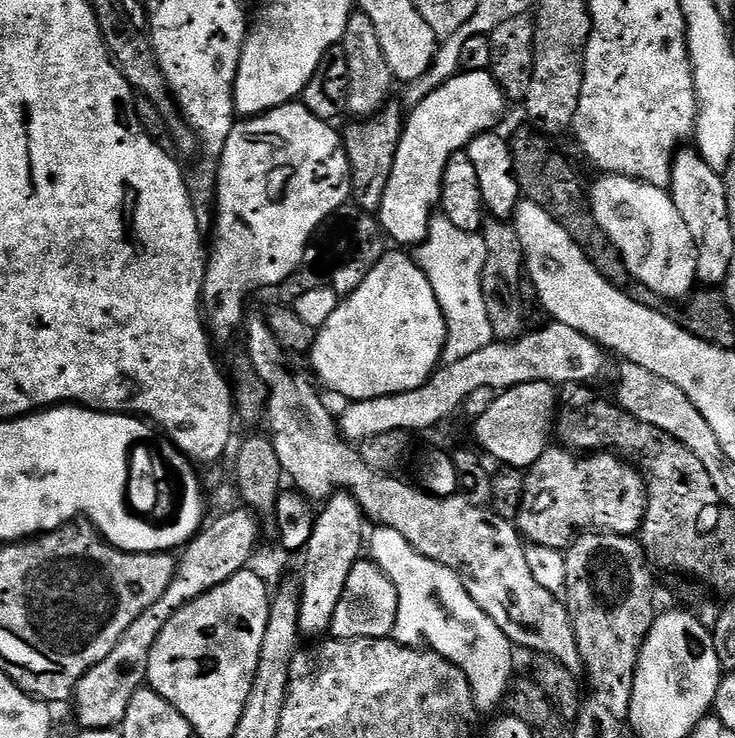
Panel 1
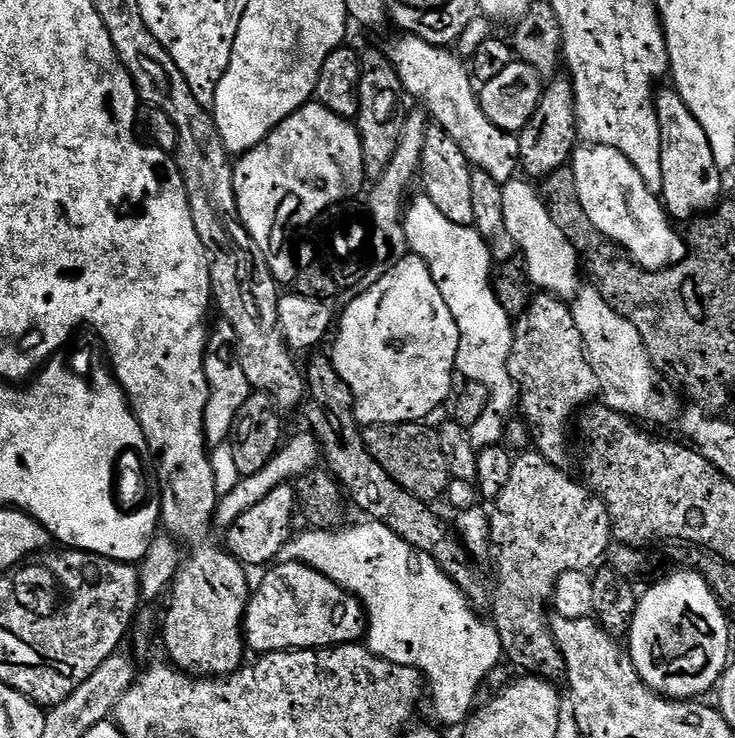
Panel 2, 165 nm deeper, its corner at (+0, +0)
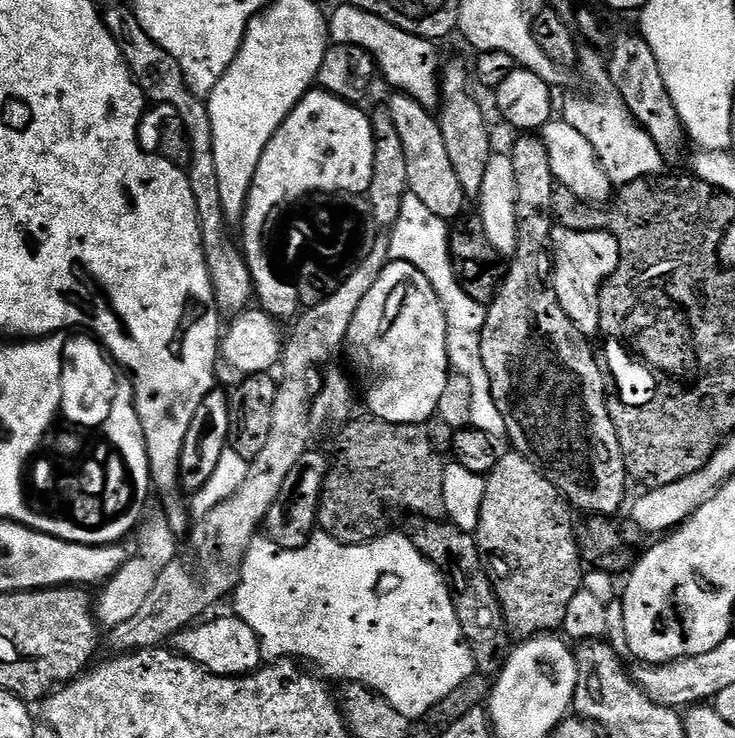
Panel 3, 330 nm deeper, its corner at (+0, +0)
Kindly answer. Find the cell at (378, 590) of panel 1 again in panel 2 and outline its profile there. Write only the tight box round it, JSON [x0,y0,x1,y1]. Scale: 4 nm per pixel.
[244,562,366,654]

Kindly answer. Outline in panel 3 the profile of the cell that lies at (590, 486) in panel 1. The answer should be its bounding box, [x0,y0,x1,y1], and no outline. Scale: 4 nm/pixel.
[474,450,585,641]

